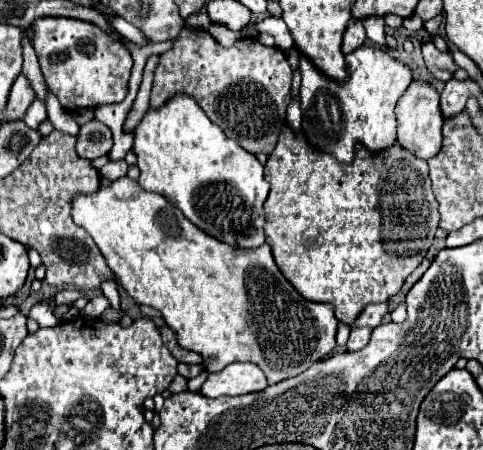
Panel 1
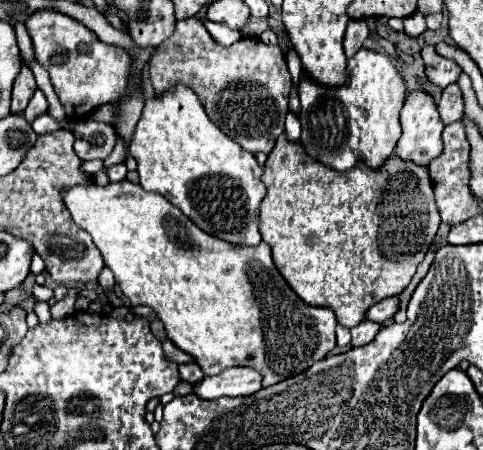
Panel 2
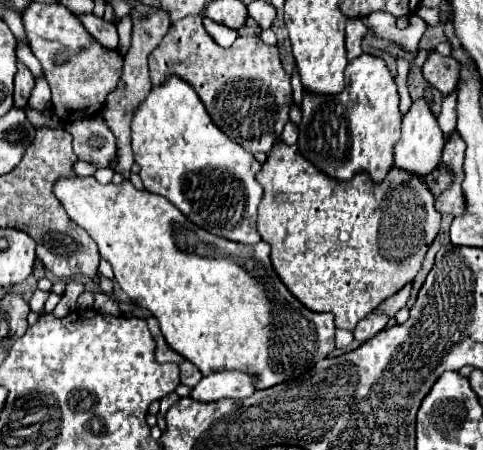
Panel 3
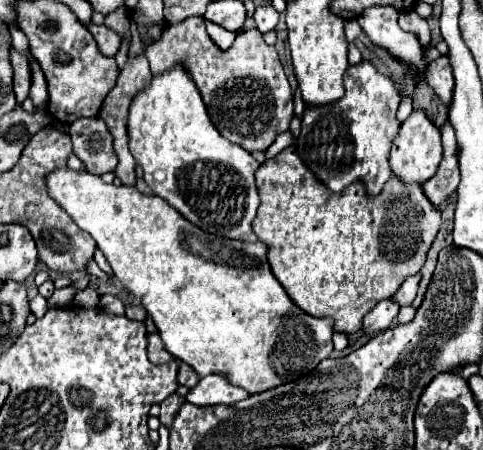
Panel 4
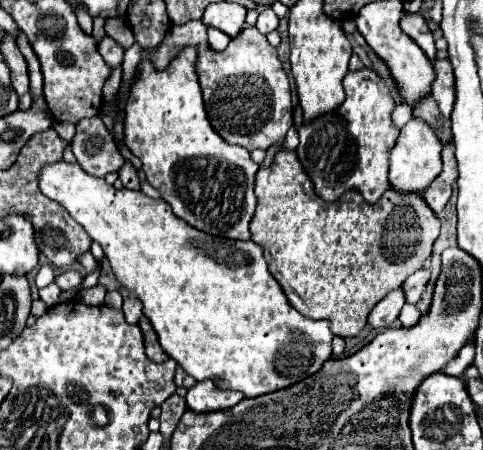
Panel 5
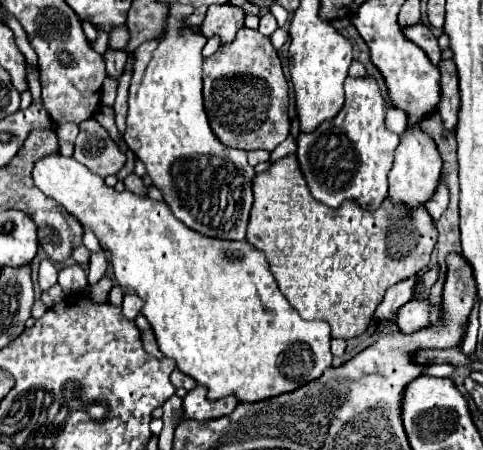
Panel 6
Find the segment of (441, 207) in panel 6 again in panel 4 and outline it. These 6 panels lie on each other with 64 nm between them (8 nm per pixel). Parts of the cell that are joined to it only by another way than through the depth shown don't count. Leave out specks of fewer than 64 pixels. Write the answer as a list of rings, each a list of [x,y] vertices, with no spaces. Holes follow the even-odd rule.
[[[446,120],[444,126],[442,126],[442,142],[444,142],[444,158],[438,166],[438,172],[428,182],[422,184],[426,196],[430,196],[432,204],[436,204],[436,206],[442,200],[446,200],[458,188],[458,182],[460,182],[458,162],[456,162],[456,156],[454,156],[456,134],[454,134],[450,120]]]

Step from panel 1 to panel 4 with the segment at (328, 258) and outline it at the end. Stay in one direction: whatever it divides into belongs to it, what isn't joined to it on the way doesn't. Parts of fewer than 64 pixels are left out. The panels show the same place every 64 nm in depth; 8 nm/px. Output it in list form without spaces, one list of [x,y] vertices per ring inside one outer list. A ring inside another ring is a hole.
[[[294,146],[284,148],[256,170],[260,192],[258,216],[252,224],[260,242],[268,246],[268,260],[274,276],[288,296],[312,316],[330,316],[336,332],[358,332],[362,318],[402,286],[408,276],[422,270],[426,252],[440,230],[440,212],[428,200],[420,184],[406,184],[392,176],[380,194],[370,196],[362,182],[352,182],[344,192],[332,192],[300,160]]]

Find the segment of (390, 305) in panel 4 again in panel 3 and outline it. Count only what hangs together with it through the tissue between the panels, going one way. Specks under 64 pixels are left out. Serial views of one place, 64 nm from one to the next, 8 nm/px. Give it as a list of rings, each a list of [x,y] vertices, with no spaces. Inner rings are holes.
[[[368,314],[364,320],[360,320],[360,324],[352,330],[354,334],[354,340],[358,342],[368,342],[370,338],[374,338],[380,330],[384,330],[388,324],[388,316],[382,316],[382,314]]]

